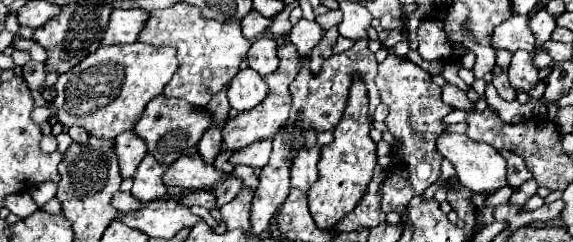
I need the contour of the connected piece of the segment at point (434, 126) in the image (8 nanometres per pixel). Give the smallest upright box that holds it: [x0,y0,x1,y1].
[375,55,453,213]

